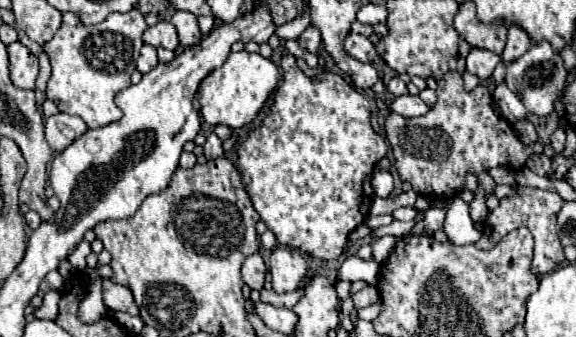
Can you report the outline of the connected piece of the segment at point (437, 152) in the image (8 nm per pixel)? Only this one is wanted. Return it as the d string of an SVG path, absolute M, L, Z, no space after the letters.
M456 70L444 74L437 83L437 102L428 114L418 118L390 114L386 120L386 136L394 150L396 170L420 196L432 200L454 198L462 192L468 172L480 174L494 166L518 170L526 164L528 156L542 152L542 144L538 142L524 146L510 124L502 116L496 116L492 94L486 86L478 85L472 92L466 92L462 76Z

